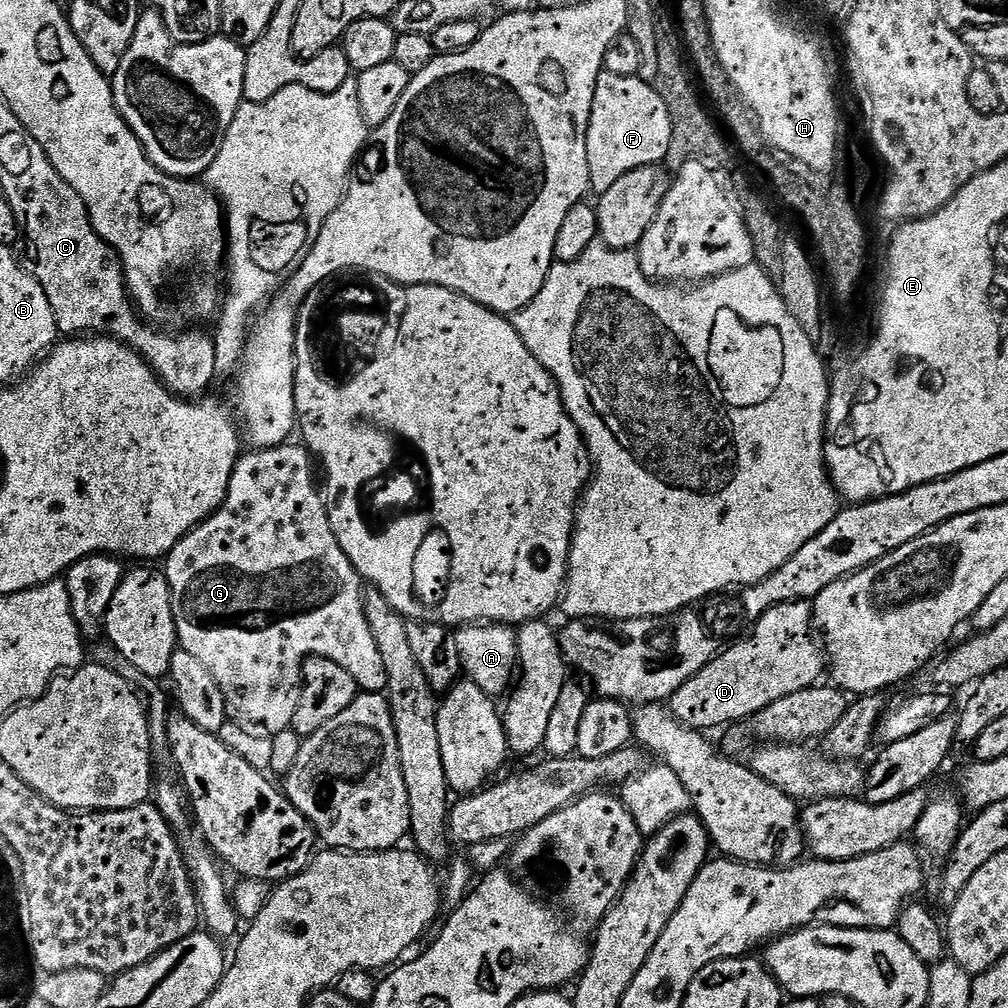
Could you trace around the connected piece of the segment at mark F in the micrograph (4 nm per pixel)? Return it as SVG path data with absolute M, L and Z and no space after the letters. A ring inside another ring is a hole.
M601 72L594 90L586 142L591 191L606 193L618 178L626 178L626 174L647 164L660 164L668 155L671 137L670 110L653 85L640 80L639 76L622 78L618 74Z

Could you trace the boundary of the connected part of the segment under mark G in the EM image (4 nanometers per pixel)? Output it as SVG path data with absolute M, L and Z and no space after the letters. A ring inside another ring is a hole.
M285 443L276 448L262 448L259 450L245 451L234 466L234 474L230 478L228 493L224 504L217 512L207 516L193 532L188 532L170 550L162 564L164 577L168 579L170 586L170 598L174 610L174 626L176 627L176 639L179 647L185 652L194 654L206 670L218 682L218 686L224 695L224 701L229 709L236 712L241 721L249 725L261 724L263 731L275 734L280 731L291 729L294 710L298 706L300 689L302 687L302 673L304 664L311 656L318 658L330 658L330 662L338 662L342 670L346 670L354 678L357 689L360 692L383 693L388 687L388 675L386 666L382 666L382 654L378 654L378 642L374 642L374 634L370 634L370 622L366 622L364 605L362 603L362 581L352 563L346 558L338 538L334 538L329 532L328 521L324 517L324 509L312 493L311 481L308 480L308 463L304 452L289 448Z

